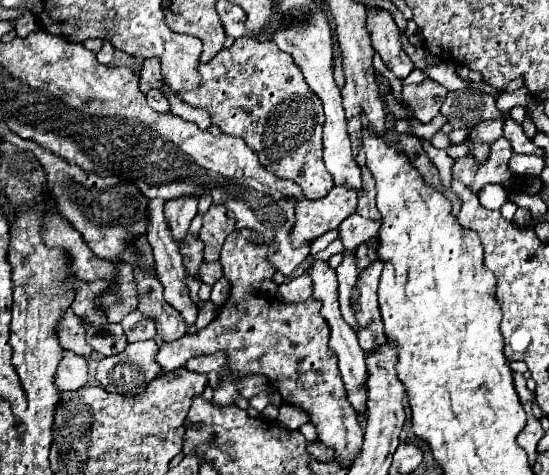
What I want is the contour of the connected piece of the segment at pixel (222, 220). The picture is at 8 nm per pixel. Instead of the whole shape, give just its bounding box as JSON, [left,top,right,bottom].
[199,204,234,262]

